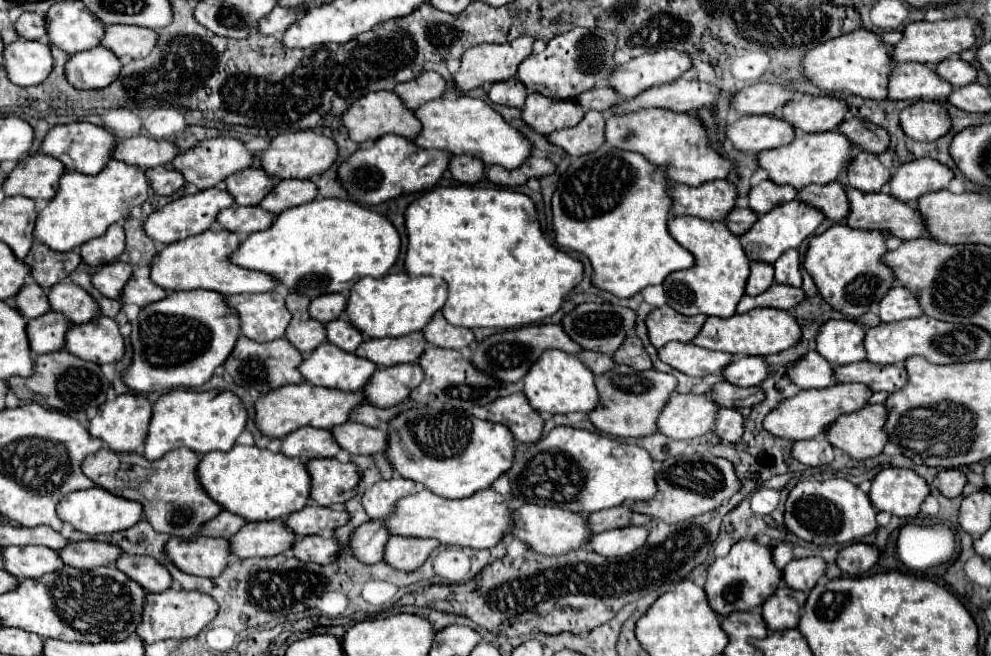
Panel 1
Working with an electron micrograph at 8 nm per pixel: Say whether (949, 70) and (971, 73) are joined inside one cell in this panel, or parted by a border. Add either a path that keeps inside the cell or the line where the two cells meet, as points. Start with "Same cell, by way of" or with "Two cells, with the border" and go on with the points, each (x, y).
Same cell, by way of (960, 70)

